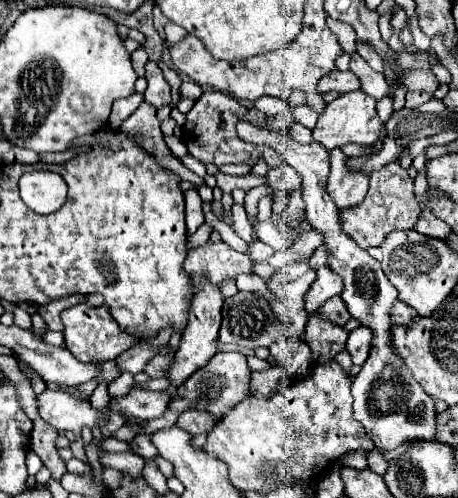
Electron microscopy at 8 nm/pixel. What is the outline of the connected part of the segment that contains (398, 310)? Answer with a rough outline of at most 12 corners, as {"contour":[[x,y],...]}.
{"contour":[[400,300],[392,308],[396,324],[418,320],[418,312]]}

